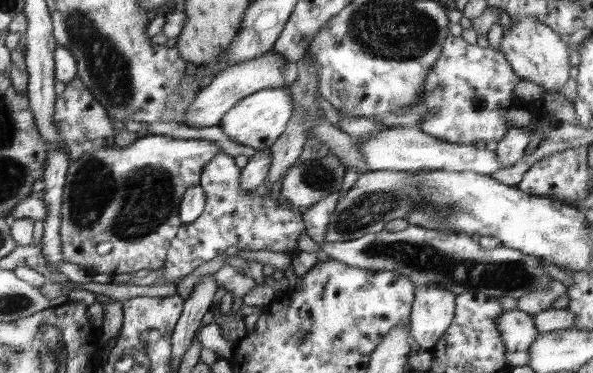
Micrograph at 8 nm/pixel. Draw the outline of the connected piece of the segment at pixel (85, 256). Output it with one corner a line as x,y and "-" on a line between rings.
146,134
137,138
135,142
128,144
126,147
102,146
96,151
85,153
80,159
72,161
65,177
65,189
63,191
63,203
61,203
61,252
63,252
63,261
76,263
92,269
93,273
106,273
114,278
130,276
134,271
140,269
158,269
166,263
166,253
178,229
183,222
179,217
179,204
182,203
182,197
185,195
187,188
196,186
202,179
203,169
206,164
219,153
219,147
215,142
205,139
176,139
161,134

